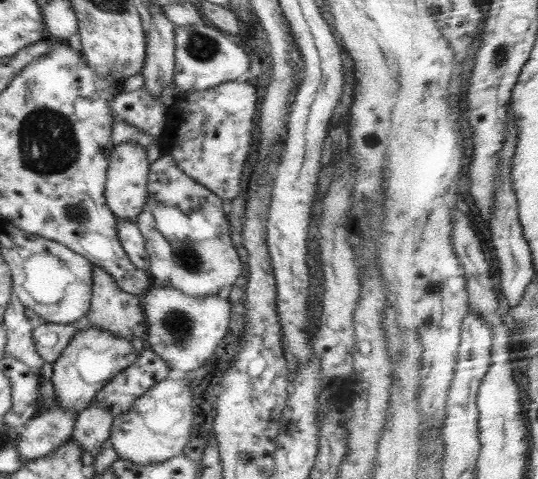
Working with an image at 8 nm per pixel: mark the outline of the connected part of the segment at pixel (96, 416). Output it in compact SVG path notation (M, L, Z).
M93 401L76 417L71 438L79 447L93 454L98 454L110 434L114 416Z

